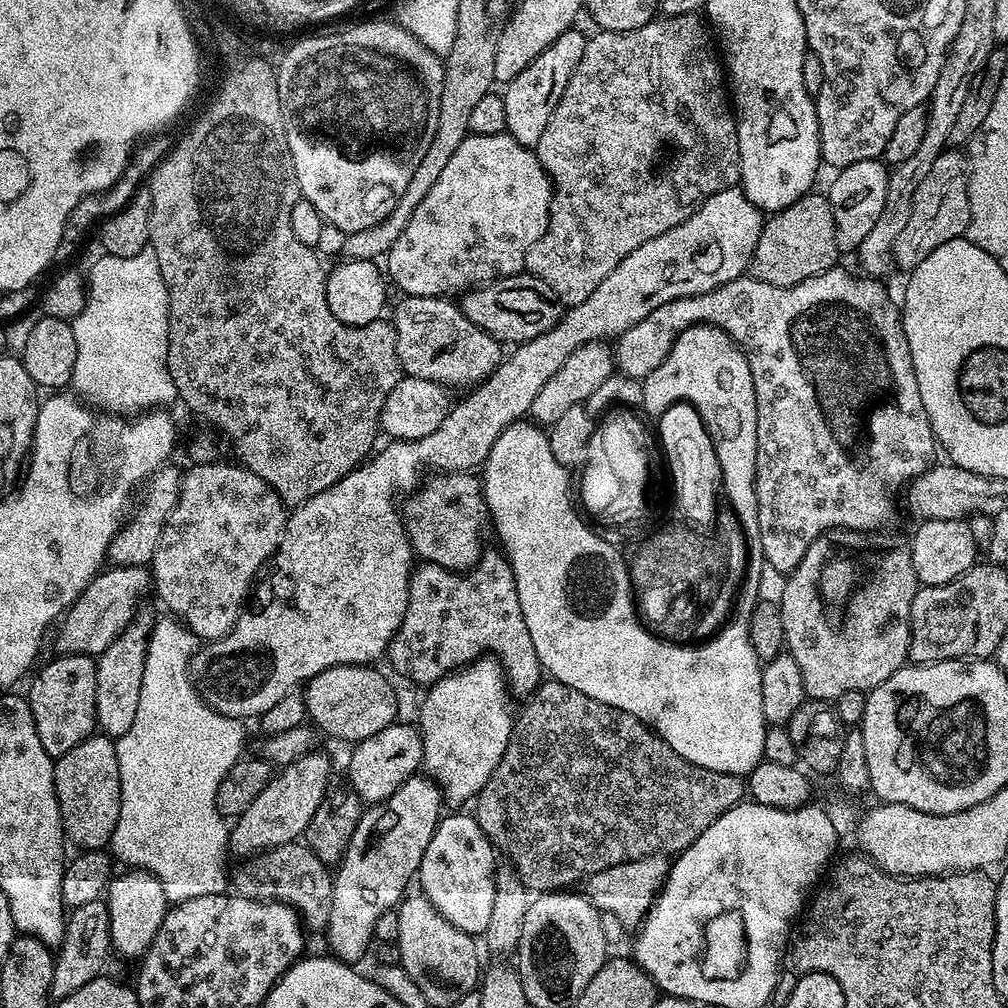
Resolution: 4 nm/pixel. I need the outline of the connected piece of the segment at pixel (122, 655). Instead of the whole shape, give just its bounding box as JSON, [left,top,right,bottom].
[95,615,153,738]

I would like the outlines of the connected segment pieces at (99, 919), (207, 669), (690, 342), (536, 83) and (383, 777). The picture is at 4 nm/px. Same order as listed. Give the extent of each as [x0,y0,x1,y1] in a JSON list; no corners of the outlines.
[[52,899,112,1000],[190,186,765,718],[643,324,764,577],[503,30,588,149],[347,722,424,806]]

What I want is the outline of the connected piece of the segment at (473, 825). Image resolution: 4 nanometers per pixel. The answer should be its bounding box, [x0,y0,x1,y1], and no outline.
[418,815,497,934]

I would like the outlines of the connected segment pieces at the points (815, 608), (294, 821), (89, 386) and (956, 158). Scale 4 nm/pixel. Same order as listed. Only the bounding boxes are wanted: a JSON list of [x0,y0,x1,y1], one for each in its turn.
[[779,528,918,702],[227,750,333,858],[71,244,177,414],[892,150,970,269]]

